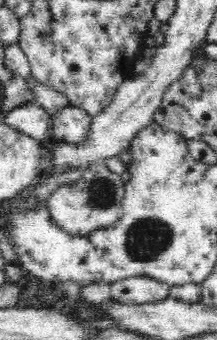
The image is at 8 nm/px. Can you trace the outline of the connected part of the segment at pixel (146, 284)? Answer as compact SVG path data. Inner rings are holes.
M137 275L114 281L111 288L111 300L114 303L141 304L155 303L169 296L170 288L167 284L146 275Z

